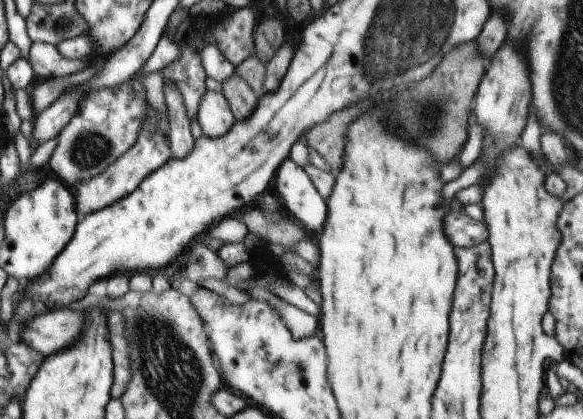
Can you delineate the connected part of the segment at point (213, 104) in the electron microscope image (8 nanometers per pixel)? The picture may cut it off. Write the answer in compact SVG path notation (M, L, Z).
M207 90L204 93L198 106L197 120L203 135L208 138L220 138L234 126L235 116L222 91Z

